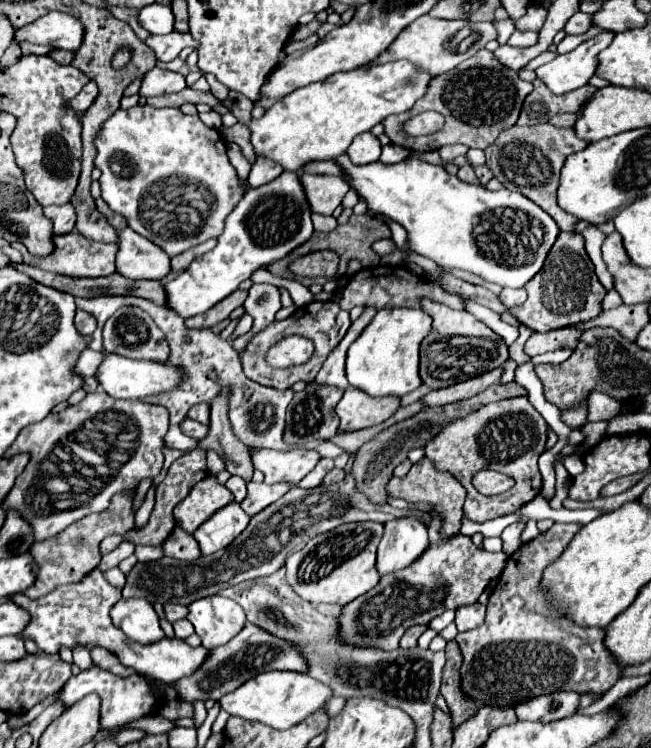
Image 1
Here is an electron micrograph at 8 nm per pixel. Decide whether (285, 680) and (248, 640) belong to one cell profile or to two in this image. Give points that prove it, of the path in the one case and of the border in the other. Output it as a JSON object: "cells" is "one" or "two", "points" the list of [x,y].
{"cells":"two","points":[[218,701],[224,695],[235,691],[248,679],[260,673],[273,670],[306,672]]}

